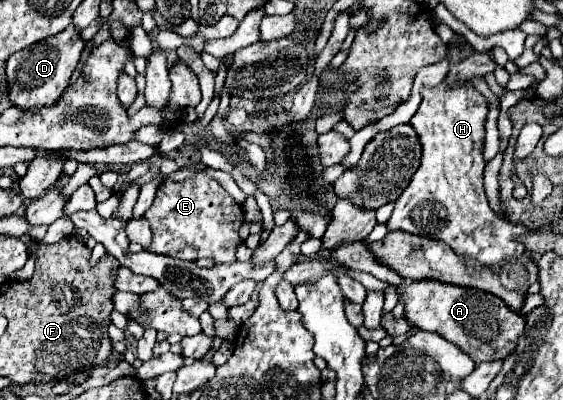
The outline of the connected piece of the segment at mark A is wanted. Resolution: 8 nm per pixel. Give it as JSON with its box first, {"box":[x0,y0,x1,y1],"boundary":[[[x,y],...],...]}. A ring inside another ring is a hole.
{"box":[398,281,524,363],"boundary":[[[414,281],[398,285],[398,293],[400,301],[406,303],[406,319],[410,323],[442,335],[446,341],[458,345],[474,363],[504,361],[504,357],[516,349],[518,337],[524,333],[524,317],[510,311],[500,297],[486,291],[440,281]]]}

